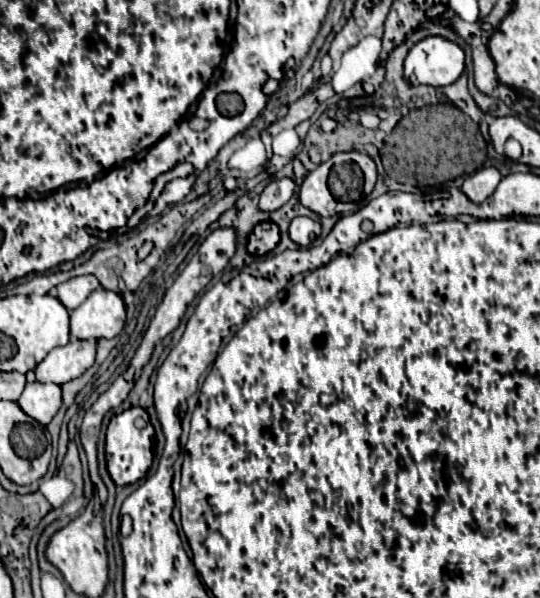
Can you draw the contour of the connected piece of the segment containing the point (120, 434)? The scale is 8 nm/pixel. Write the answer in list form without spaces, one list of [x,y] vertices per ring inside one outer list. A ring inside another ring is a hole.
[[[133,406],[111,418],[111,422],[107,426],[105,450],[107,450],[107,470],[109,470],[115,486],[133,484],[147,474],[147,470],[151,468],[151,462],[153,462],[153,450],[151,450],[153,434],[155,434],[155,430],[149,422],[149,416],[139,406]]]

